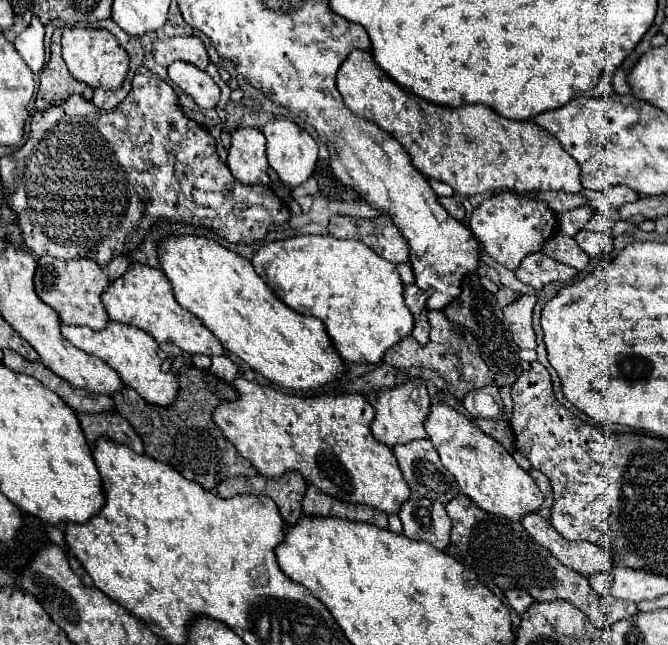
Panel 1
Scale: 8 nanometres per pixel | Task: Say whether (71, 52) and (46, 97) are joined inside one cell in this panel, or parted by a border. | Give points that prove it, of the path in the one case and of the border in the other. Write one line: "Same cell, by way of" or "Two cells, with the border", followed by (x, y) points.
Two cells, with the border (63, 26), (61, 53), (68, 72), (72, 78), (75, 78), (78, 82), (83, 82), (86, 86), (93, 89)

